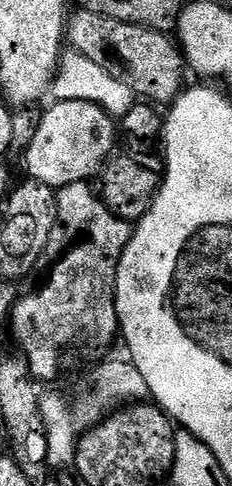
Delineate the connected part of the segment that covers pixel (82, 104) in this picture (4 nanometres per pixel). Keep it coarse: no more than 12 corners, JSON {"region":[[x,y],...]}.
{"region":[[56,101],[23,150],[54,191],[95,178],[117,122],[101,105]]}

